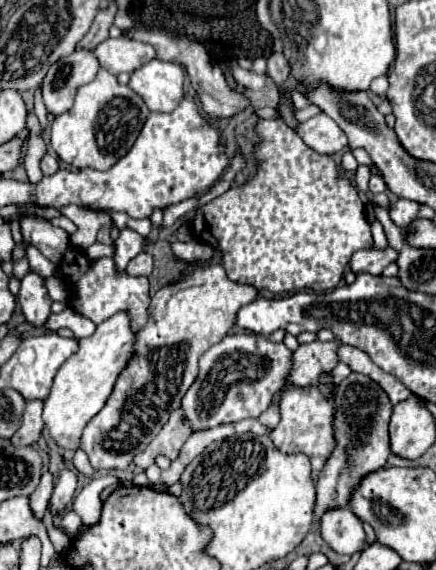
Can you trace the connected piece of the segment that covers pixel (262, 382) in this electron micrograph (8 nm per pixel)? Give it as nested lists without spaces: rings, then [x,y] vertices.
[[[228,334],[200,358],[200,374],[182,398],[186,418],[196,430],[258,418],[268,408],[274,392],[284,388],[282,378],[292,366],[290,356],[292,352],[284,344],[274,344],[264,336]]]

